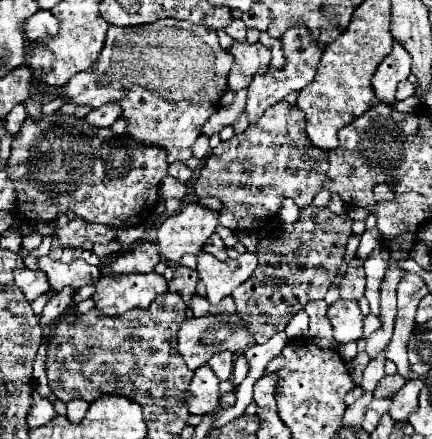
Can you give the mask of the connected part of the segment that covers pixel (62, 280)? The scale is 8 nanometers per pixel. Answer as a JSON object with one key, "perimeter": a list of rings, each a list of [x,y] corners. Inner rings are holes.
{"perimeter":[[[49,256],[39,258],[39,268],[47,274],[53,290],[63,290],[65,286],[81,288],[85,284],[95,284],[99,280],[99,268],[87,264],[85,260],[75,260],[71,264],[53,262]]]}

